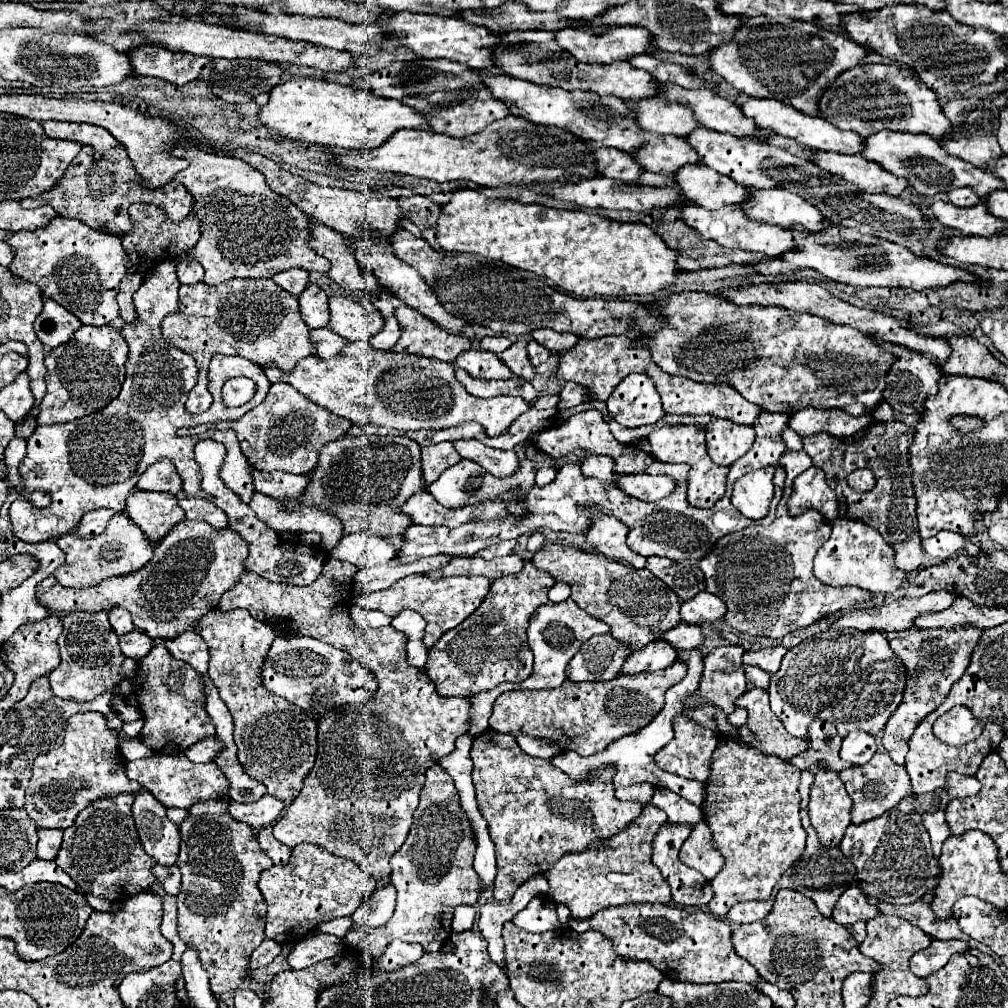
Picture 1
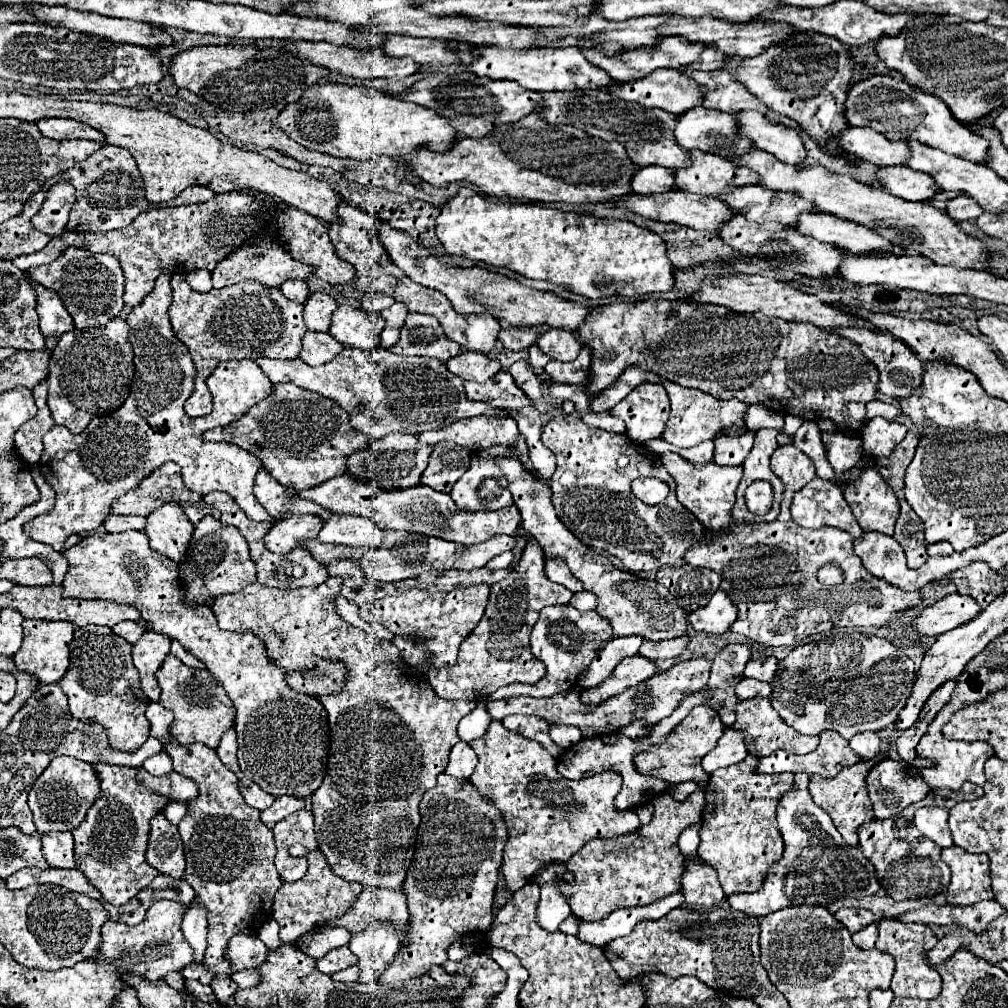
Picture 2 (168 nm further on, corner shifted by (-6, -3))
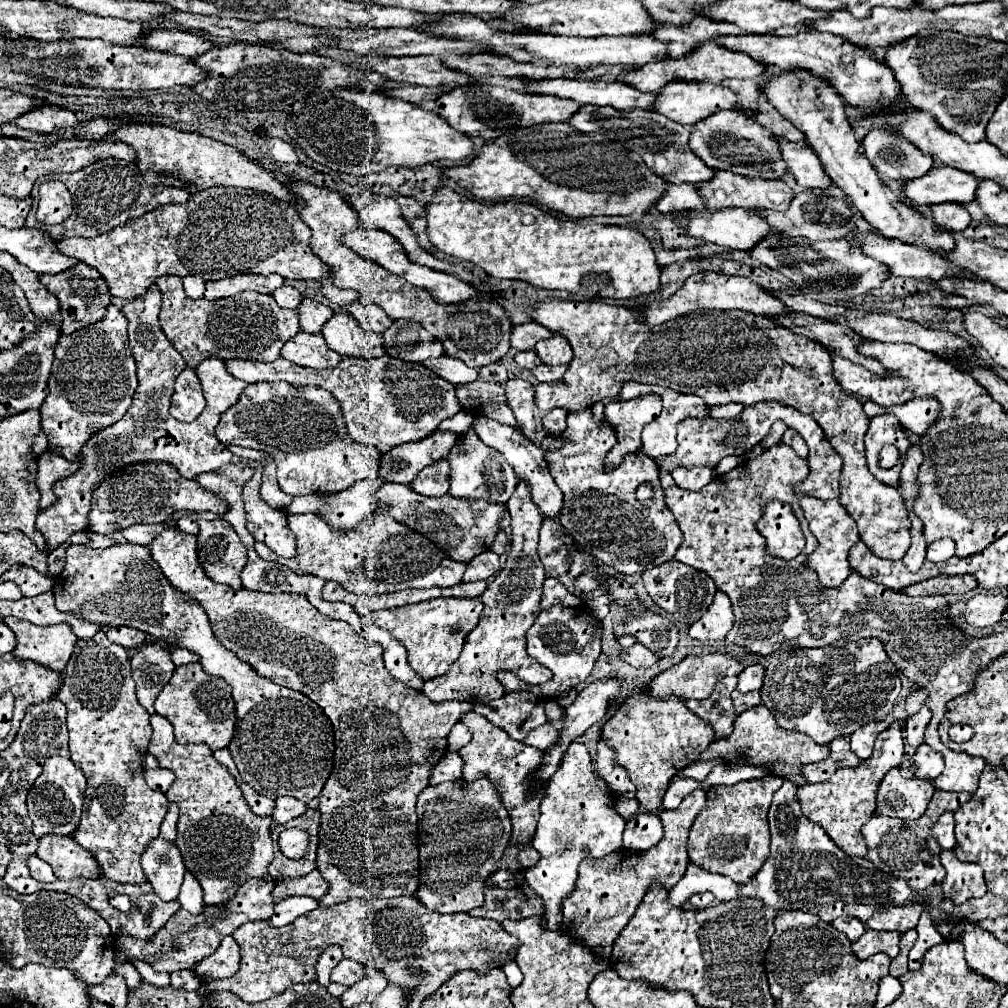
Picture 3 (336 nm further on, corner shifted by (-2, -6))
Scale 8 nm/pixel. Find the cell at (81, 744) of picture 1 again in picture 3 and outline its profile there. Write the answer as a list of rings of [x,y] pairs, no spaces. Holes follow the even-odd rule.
[[[50,756],[44,764],[42,774],[36,778],[34,786],[28,792],[28,816],[34,826],[36,838],[44,834],[72,834],[80,822],[80,814],[84,808],[84,790],[86,790],[86,776],[84,772],[68,758]]]

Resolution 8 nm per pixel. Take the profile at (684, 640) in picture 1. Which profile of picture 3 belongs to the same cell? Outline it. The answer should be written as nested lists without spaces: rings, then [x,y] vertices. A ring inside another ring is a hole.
[[[634,644],[632,648],[628,650],[622,650],[620,658],[628,664],[632,664],[634,668],[650,668],[652,664],[656,664],[660,660],[660,656],[656,652],[650,652],[648,648],[644,648],[642,644]]]

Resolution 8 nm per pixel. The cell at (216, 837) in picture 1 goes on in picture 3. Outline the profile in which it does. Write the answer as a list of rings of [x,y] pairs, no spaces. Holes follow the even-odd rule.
[[[150,716],[152,738],[148,752],[156,756],[160,768],[168,768],[176,774],[174,784],[168,788],[166,798],[180,808],[176,846],[182,852],[186,870],[196,876],[204,890],[204,902],[210,906],[224,904],[234,898],[234,892],[250,878],[266,880],[268,864],[272,860],[270,818],[256,816],[242,792],[238,790],[232,774],[214,760],[212,750],[206,744],[178,744],[174,740],[172,724],[160,716]]]

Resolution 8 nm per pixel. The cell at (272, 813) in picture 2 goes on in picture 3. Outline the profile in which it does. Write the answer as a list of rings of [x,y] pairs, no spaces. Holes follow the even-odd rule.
[[[290,796],[276,798],[276,808],[274,808],[272,820],[276,824],[286,824],[288,820],[292,820],[296,816],[302,816],[302,812],[306,812],[306,804],[304,802],[296,800],[296,798],[290,798]]]

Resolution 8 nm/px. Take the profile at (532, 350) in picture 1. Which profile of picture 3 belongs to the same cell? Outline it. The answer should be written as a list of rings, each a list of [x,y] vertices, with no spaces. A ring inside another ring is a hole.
[[[530,350],[530,352],[516,352],[514,362],[516,362],[520,368],[528,368],[528,370],[532,370],[534,366],[540,364],[540,358],[536,356],[534,350]]]

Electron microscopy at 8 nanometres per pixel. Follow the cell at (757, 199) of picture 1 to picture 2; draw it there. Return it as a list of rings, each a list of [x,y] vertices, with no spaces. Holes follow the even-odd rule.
[[[804,213],[796,227],[800,233],[806,233],[820,243],[838,245],[850,253],[892,253],[906,255],[900,245],[886,241],[882,235],[870,231],[866,225],[858,225],[830,213]]]

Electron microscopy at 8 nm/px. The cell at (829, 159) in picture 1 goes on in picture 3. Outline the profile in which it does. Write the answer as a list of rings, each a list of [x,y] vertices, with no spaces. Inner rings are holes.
[[[934,166],[926,176],[920,176],[918,180],[908,180],[902,186],[902,192],[906,200],[918,206],[932,206],[942,202],[966,204],[974,200],[976,184],[976,178],[962,170],[954,170],[950,166]]]

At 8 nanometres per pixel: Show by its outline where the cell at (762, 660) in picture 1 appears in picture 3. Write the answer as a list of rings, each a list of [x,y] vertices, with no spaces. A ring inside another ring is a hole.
[[[760,664],[746,666],[746,668],[738,674],[738,690],[740,690],[740,692],[760,690],[760,688],[762,688],[762,678],[764,678],[764,668],[762,668]]]

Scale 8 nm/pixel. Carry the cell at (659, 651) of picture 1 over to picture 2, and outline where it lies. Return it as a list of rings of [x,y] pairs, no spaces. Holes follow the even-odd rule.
[[[642,655],[626,657],[624,661],[620,661],[616,665],[612,675],[606,677],[606,681],[602,685],[596,685],[590,689],[580,689],[580,699],[584,705],[600,705],[600,703],[612,699],[614,695],[620,695],[624,689],[630,689],[632,685],[638,685],[638,683],[650,679],[654,673],[656,673],[654,661],[650,661]]]

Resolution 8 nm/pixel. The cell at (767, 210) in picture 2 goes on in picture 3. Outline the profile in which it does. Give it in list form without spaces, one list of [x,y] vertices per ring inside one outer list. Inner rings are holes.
[[[812,190],[800,192],[794,196],[794,200],[790,200],[790,208],[786,212],[758,212],[758,216],[762,216],[762,220],[766,220],[776,232],[782,232],[784,236],[804,236],[808,240],[838,240],[844,238],[850,230],[854,230],[854,226],[850,224],[850,208],[846,206],[844,200],[832,198],[832,196],[824,196]]]

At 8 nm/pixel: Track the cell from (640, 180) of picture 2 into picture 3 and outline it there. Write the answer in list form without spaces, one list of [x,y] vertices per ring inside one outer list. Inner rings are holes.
[[[666,184],[666,192],[654,204],[662,214],[682,212],[682,210],[704,210],[702,196],[696,184]]]

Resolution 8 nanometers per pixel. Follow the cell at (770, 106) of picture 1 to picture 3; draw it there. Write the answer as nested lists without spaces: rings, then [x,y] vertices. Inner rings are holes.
[[[882,128],[870,130],[860,142],[860,148],[878,174],[884,174],[894,180],[920,178],[934,164],[934,160],[918,152],[914,144]]]

